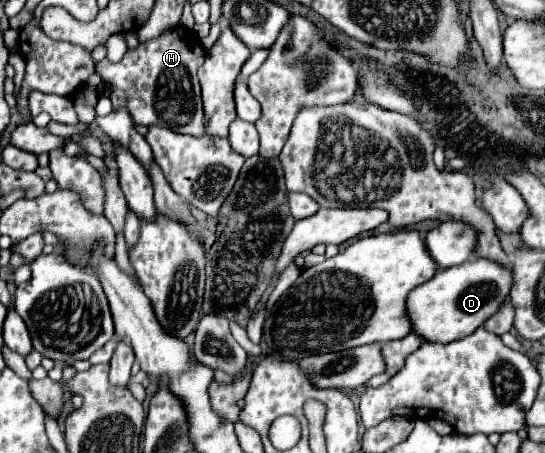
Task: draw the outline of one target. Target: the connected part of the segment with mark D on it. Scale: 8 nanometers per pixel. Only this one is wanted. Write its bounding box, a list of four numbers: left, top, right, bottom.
[407,258,511,344]

